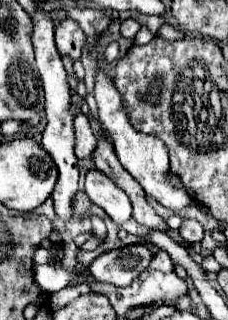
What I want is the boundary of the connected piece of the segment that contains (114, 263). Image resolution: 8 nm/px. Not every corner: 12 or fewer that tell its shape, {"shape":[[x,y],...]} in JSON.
{"shape":[[135,244],[101,254],[91,266],[97,282],[131,284],[153,252]]}

